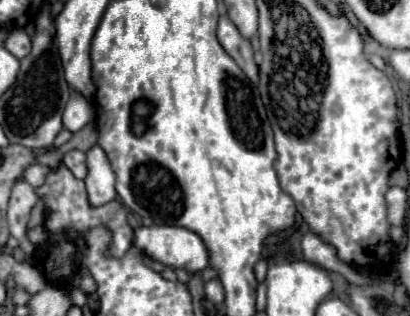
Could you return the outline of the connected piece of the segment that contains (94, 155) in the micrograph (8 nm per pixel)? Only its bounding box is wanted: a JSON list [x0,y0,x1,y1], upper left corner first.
[85,145,117,207]

